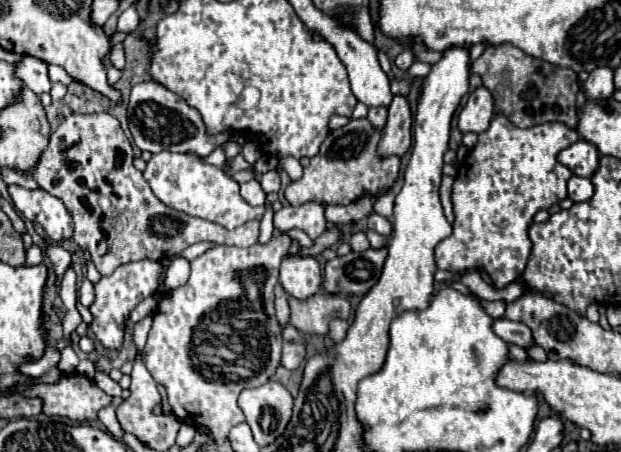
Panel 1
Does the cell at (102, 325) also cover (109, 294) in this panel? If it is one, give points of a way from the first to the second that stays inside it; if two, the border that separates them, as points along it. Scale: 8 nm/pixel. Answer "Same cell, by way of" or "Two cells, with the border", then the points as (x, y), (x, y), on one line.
Same cell, by way of (108, 310)

